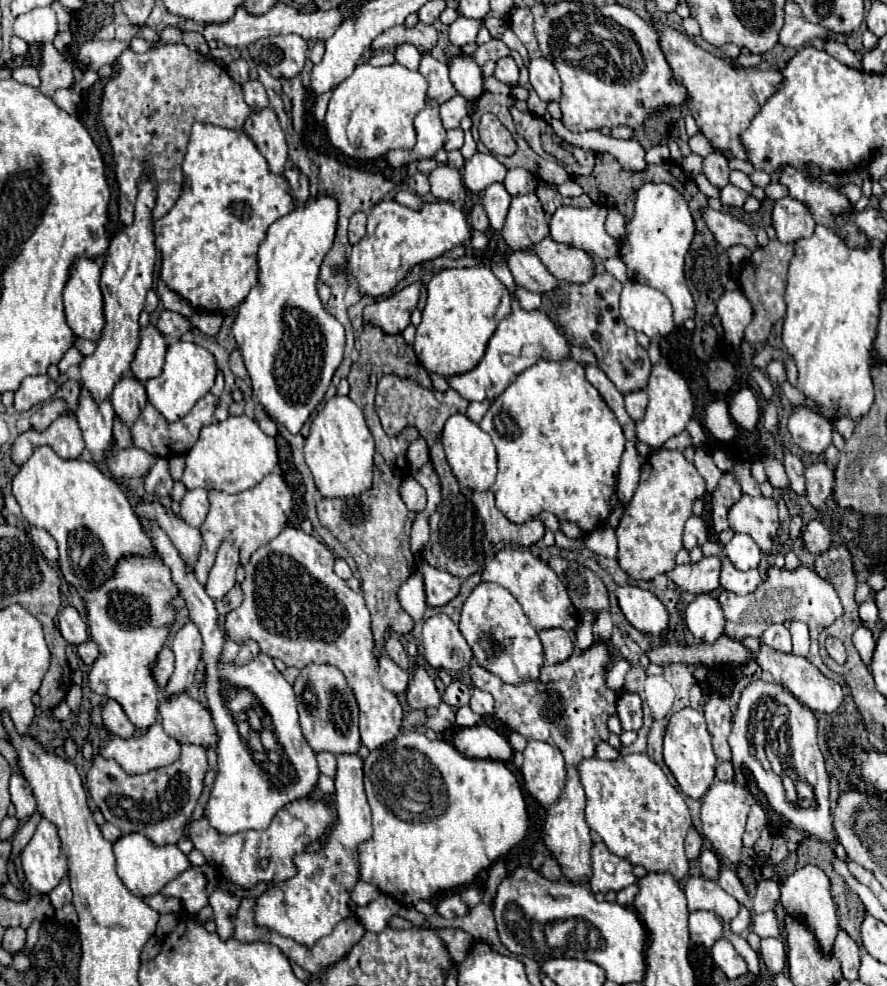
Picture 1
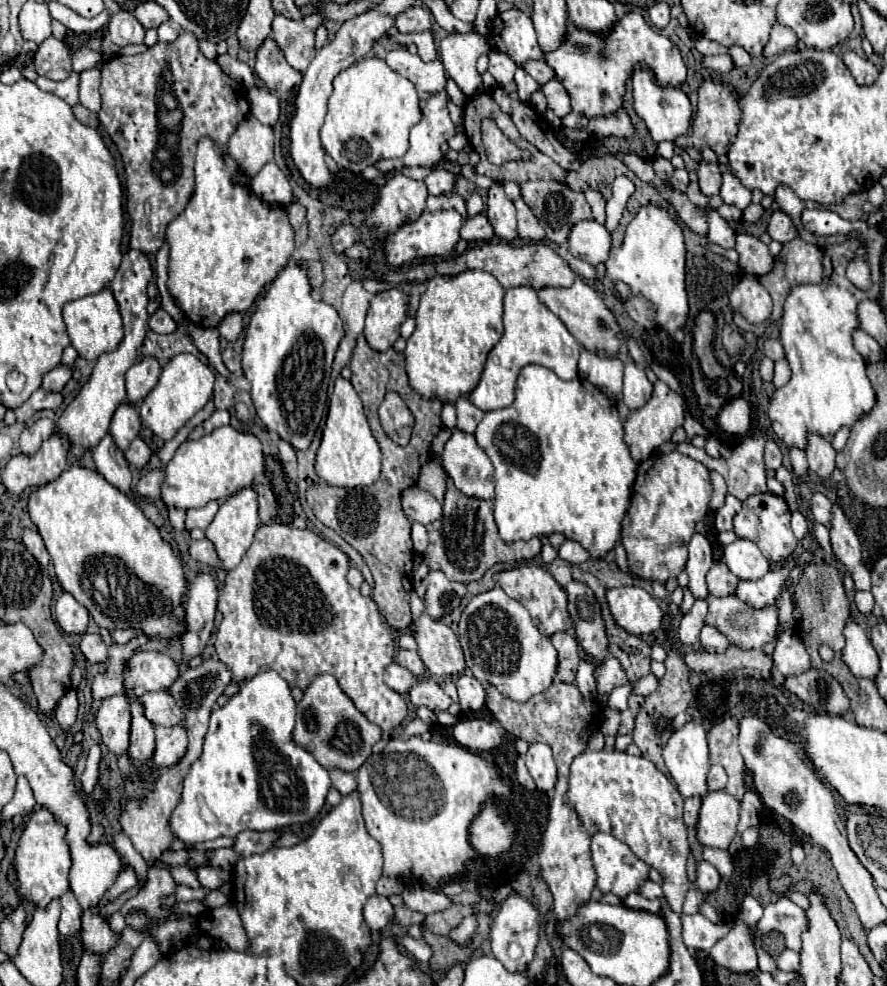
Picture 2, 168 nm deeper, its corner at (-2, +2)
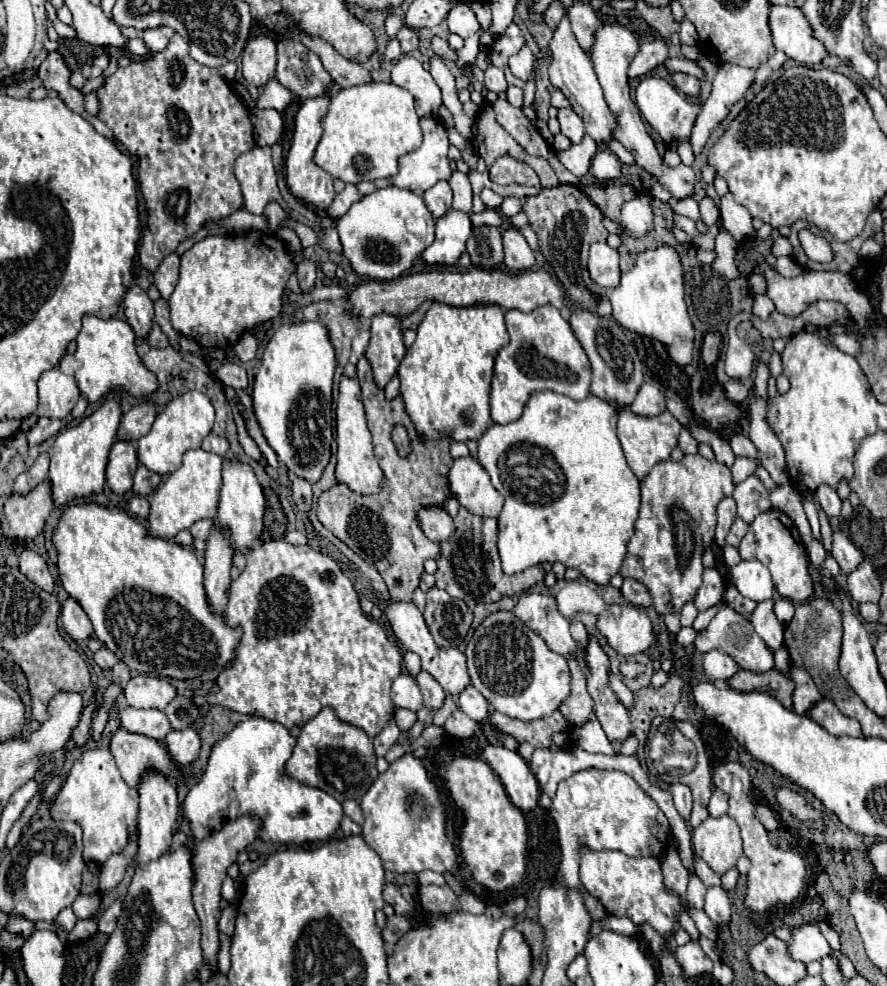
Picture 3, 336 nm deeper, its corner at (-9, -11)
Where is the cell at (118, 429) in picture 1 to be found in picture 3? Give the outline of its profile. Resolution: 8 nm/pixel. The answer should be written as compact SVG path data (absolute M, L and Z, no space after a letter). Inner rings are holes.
M140 464L138 470L136 470L136 474L134 474L134 486L132 486L132 490L134 490L136 494L140 494L140 496L148 496L148 494L152 494L152 492L158 488L160 480L162 480L160 474L150 472L150 470L146 470L146 468Z

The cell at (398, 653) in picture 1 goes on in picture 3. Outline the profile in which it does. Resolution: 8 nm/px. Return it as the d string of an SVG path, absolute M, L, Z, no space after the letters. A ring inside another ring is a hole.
M420 672L420 674L416 676L416 682L418 682L420 690L422 690L424 706L426 706L428 710L440 710L442 704L444 704L444 698L446 698L442 686L440 686L428 672Z

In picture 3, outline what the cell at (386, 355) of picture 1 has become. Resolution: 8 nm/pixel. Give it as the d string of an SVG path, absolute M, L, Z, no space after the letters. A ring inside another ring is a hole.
M366 358L358 360L358 382L362 388L368 430L372 432L374 454L384 472L384 484L380 492L372 496L356 494L346 484L336 484L318 498L318 518L336 538L380 572L392 600L410 602L424 572L424 562L440 556L440 544L428 540L418 524L418 510L428 506L442 508L450 498L448 472L454 464L454 458L450 456L450 440L442 438L434 442L420 442L418 432L404 410L402 398L398 396L394 402L384 400L384 390L374 384ZM394 424L402 424L408 432L412 444L408 456L400 456L396 450L392 440Z

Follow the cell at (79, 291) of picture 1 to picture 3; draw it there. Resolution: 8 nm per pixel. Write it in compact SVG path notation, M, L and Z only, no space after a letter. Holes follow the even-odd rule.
M84 316L82 330L78 334L78 346L74 352L80 368L74 372L80 394L88 404L96 404L112 390L126 390L134 398L146 398L158 390L158 380L154 372L150 372L138 352L136 352L136 334L128 322L110 318L100 320L96 316Z

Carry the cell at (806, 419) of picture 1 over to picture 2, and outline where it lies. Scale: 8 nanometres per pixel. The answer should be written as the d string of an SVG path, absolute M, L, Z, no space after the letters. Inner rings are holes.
M809 433L805 455L809 461L809 469L815 471L821 477L829 477L835 469L835 449L829 439L823 435L813 435Z

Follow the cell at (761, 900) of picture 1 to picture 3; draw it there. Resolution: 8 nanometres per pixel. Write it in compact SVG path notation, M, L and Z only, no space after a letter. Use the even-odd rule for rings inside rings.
M818 922L818 926L820 926L820 930L824 932L824 938L828 940L828 944L830 944L834 950L840 950L840 934L834 932L826 922Z

